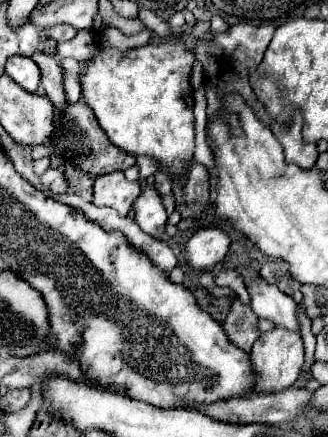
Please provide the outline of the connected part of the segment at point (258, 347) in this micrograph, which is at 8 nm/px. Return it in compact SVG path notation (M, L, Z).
M276 327L274 331L260 335L260 339L252 347L250 361L252 361L252 371L256 375L256 381L254 381L256 393L284 391L284 389L292 387L296 383L296 379L300 377L300 371L302 371L302 365L304 365L302 337L298 333L288 331L288 329Z

